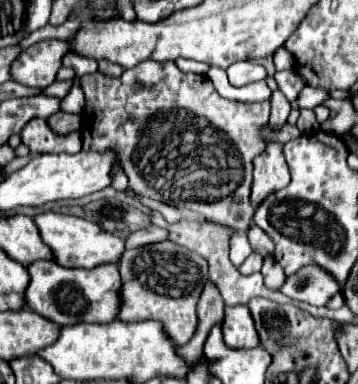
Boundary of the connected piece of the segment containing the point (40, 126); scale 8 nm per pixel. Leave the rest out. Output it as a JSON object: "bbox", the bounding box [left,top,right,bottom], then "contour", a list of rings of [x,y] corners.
{"bbox":[21,118,81,154],"contour":[[[35,118],[33,122],[29,122],[29,126],[25,126],[25,130],[21,130],[21,140],[25,146],[29,146],[31,152],[39,152],[39,154],[59,154],[59,152],[67,152],[67,154],[77,154],[81,150],[81,134],[79,132],[71,132],[71,134],[55,134],[47,120],[43,118]]]}

